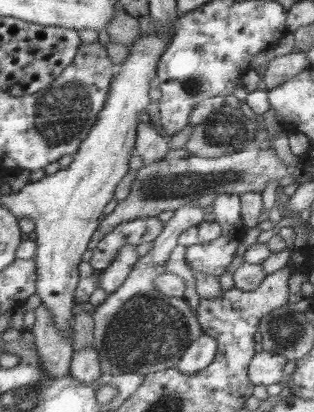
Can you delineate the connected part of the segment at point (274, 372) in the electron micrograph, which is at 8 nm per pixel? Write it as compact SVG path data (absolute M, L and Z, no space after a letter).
M264 350L258 352L248 365L248 378L252 384L262 384L266 387L282 383L286 362L288 362L288 358L282 354Z

